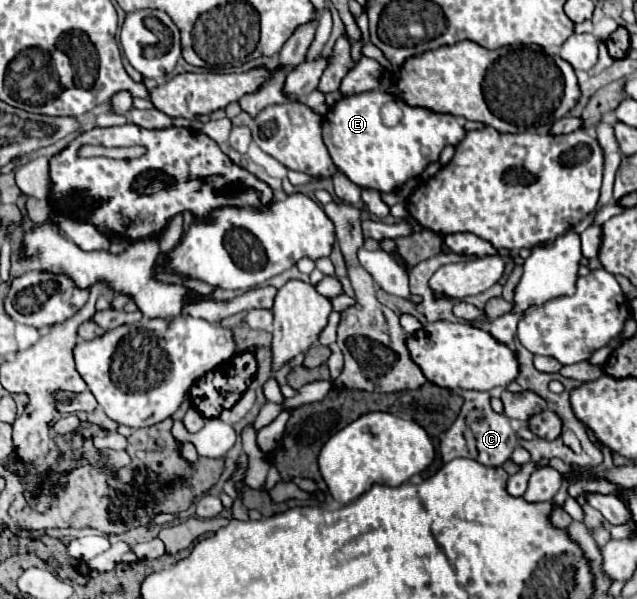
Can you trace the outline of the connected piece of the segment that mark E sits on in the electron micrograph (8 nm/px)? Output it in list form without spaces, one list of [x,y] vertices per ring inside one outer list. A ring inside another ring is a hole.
[[[372,90],[346,96],[336,102],[322,120],[324,144],[338,166],[356,186],[370,188],[380,194],[390,194],[402,188],[410,178],[416,178],[432,162],[438,162],[444,146],[458,146],[466,130],[452,114],[436,114],[424,108],[402,104],[402,120],[398,126],[384,126],[380,110],[392,96],[386,90]]]

